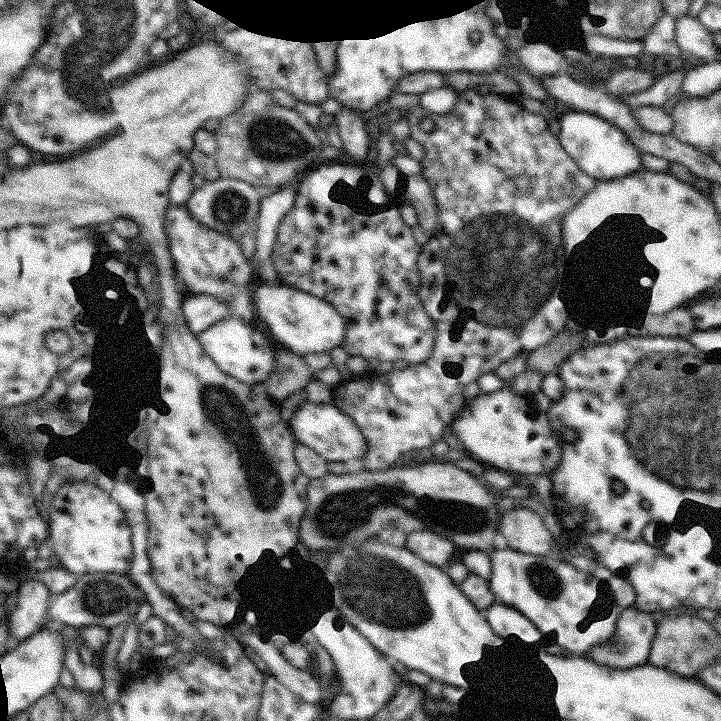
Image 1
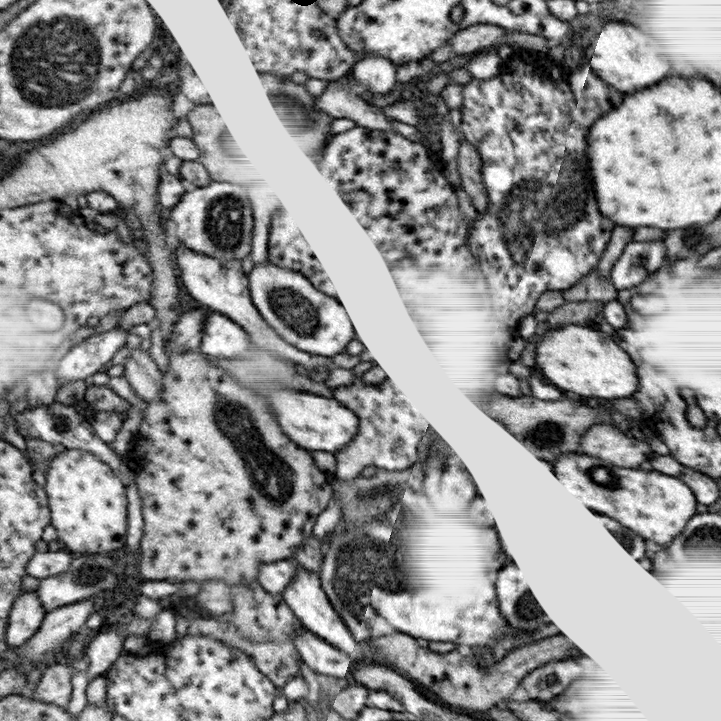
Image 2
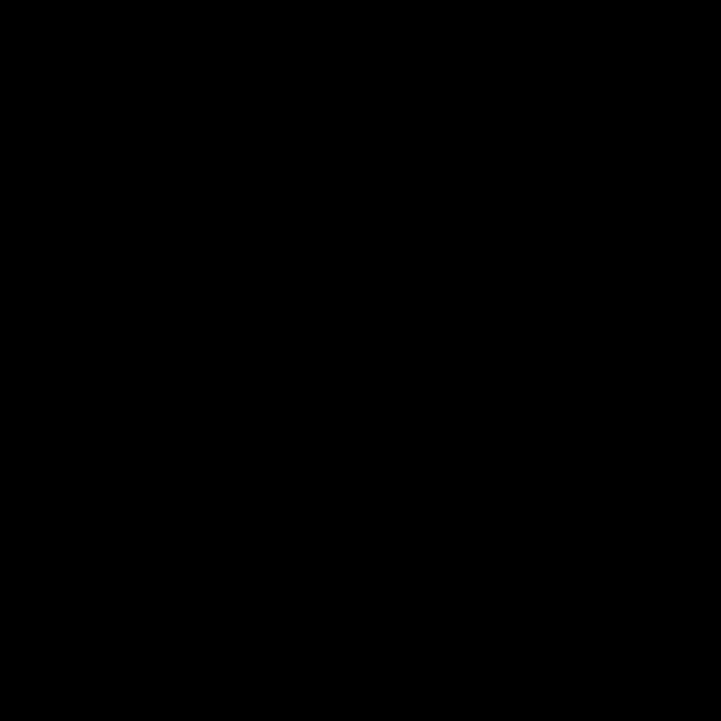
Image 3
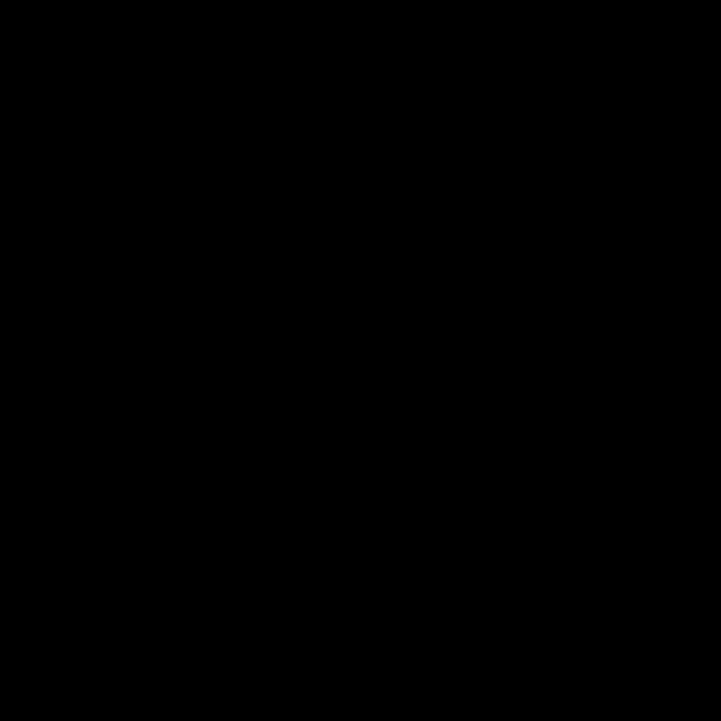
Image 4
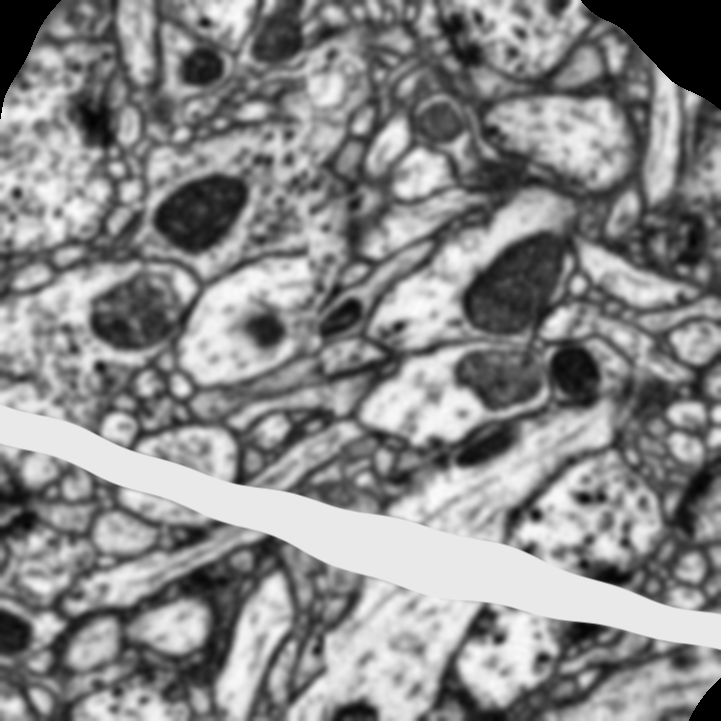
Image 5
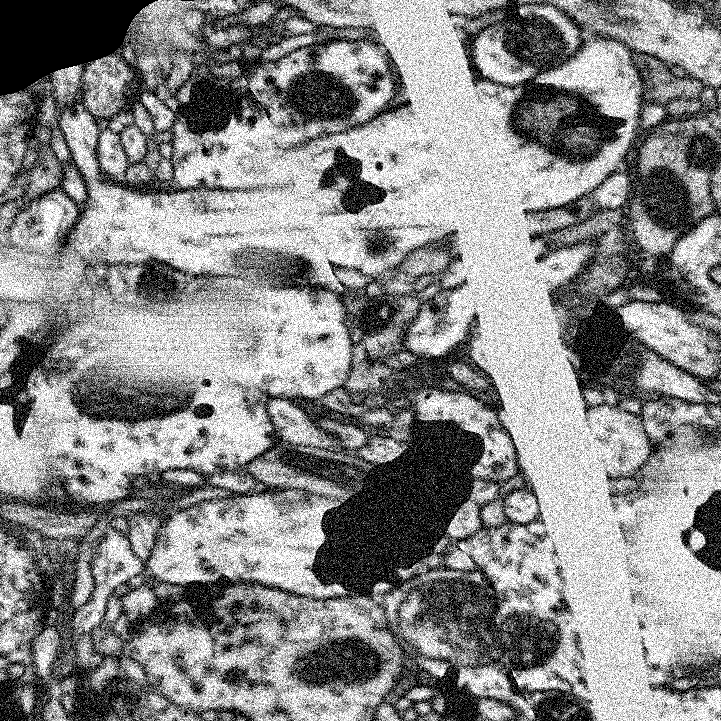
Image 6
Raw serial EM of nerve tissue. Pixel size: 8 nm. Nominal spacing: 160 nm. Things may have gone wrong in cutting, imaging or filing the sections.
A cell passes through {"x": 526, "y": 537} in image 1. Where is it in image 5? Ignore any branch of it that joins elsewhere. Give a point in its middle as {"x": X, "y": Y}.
{"x": 115, "y": 530}

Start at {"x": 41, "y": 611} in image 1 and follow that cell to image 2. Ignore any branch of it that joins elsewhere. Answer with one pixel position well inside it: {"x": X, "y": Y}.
{"x": 28, "y": 615}

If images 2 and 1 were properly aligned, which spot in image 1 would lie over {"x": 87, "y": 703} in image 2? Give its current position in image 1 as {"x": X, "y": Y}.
{"x": 76, "y": 720}

